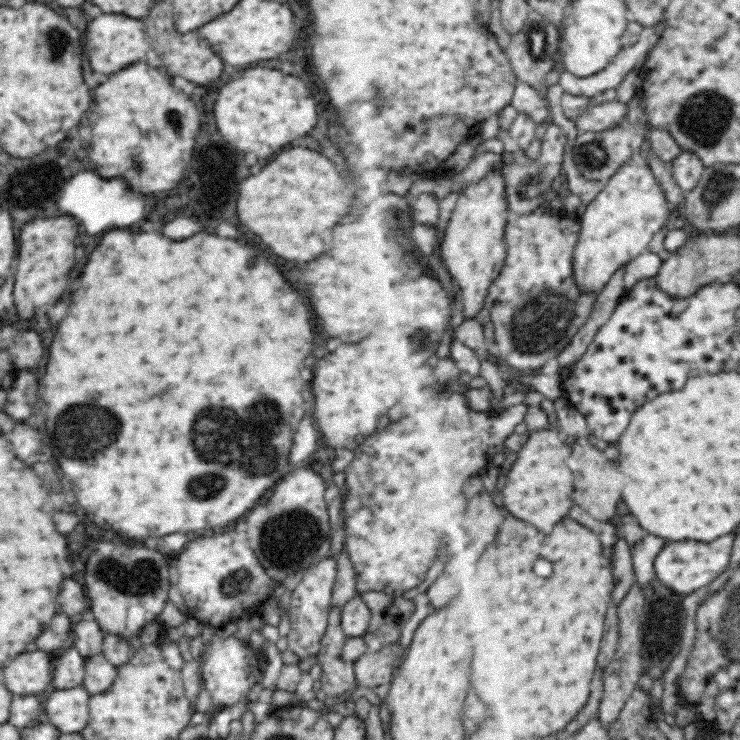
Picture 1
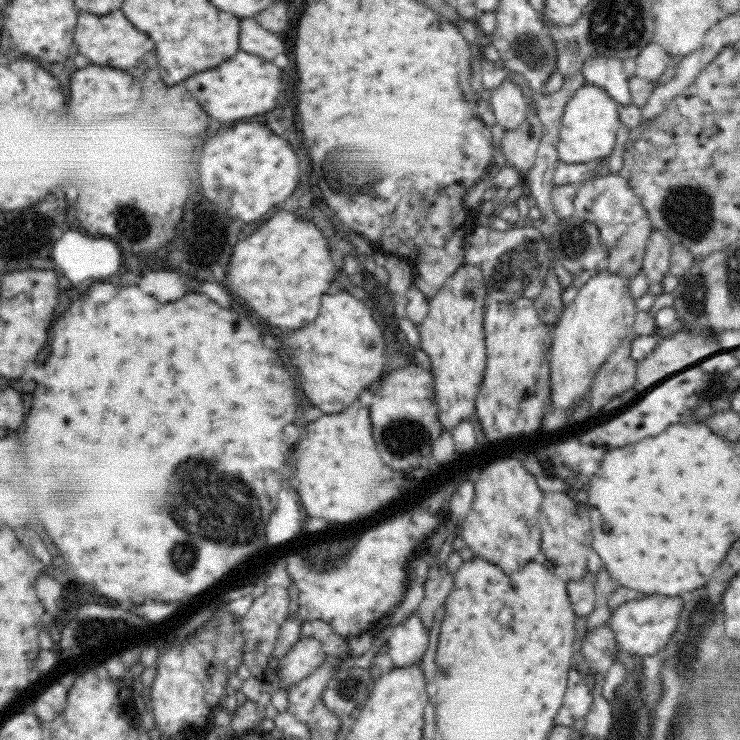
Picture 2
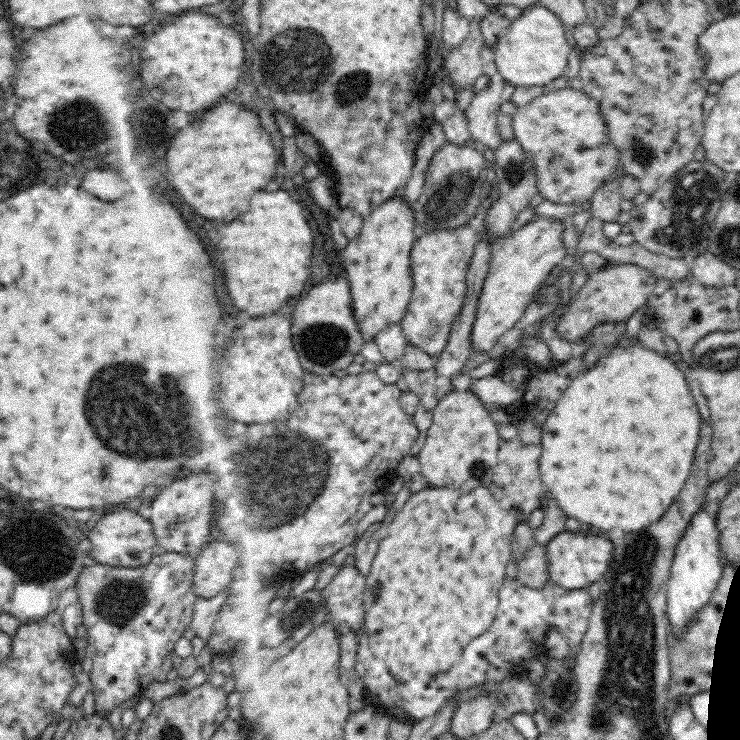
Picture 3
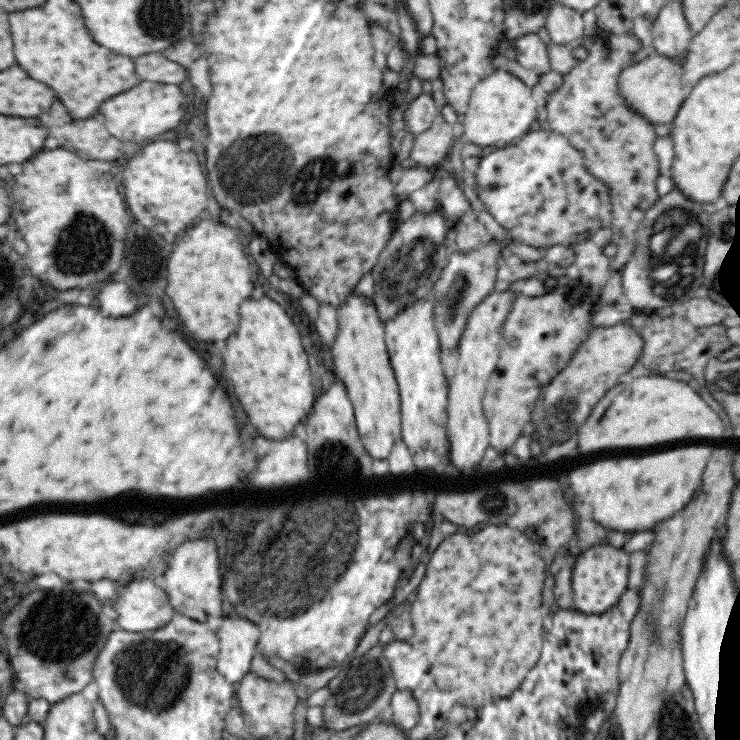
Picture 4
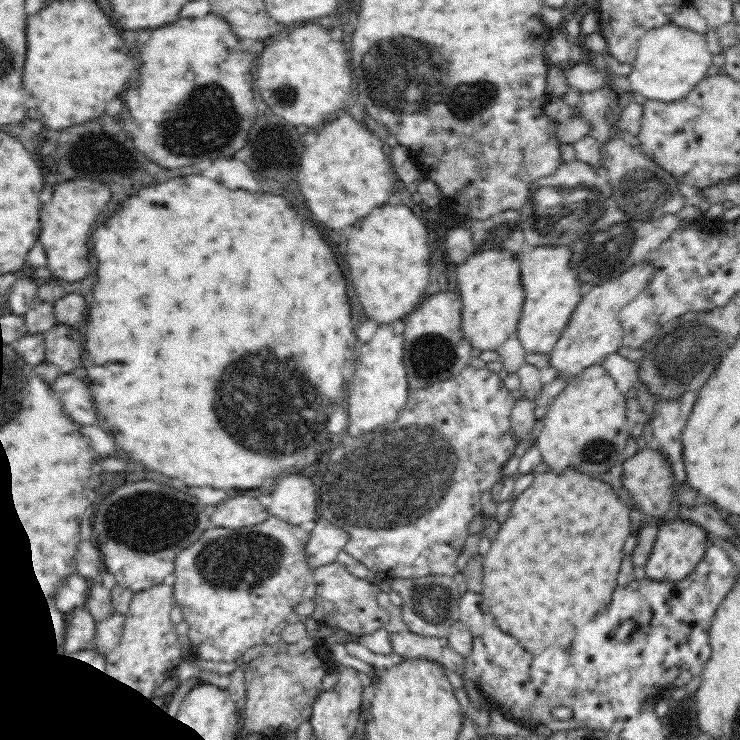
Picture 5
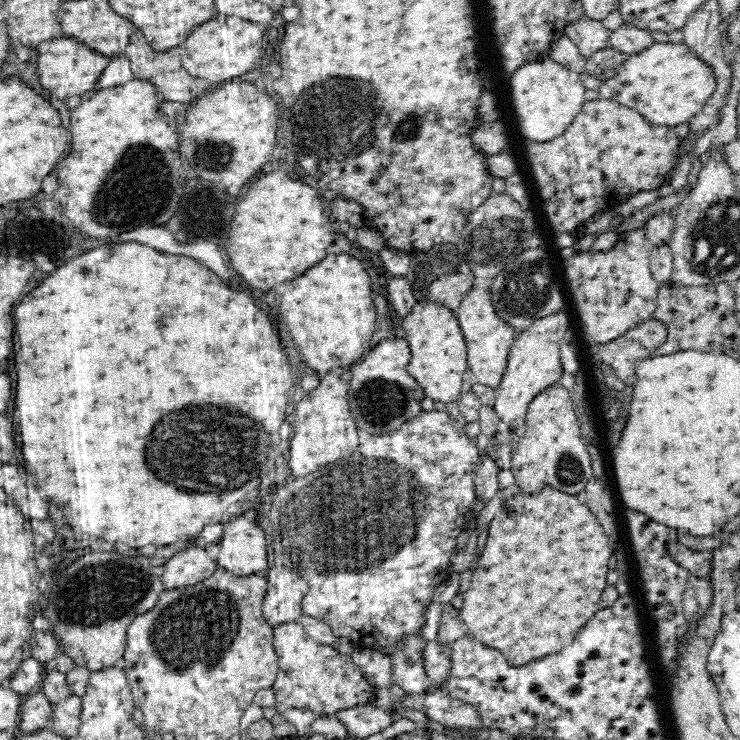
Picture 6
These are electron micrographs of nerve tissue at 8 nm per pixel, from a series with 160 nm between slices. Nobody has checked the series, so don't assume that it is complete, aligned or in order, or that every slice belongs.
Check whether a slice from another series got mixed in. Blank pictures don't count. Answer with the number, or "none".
none

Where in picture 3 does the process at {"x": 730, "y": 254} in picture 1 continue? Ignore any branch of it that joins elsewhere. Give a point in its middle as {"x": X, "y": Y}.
{"x": 614, "y": 294}

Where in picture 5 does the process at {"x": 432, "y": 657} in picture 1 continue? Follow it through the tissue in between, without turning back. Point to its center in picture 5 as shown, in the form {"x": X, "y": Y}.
{"x": 416, "y": 717}

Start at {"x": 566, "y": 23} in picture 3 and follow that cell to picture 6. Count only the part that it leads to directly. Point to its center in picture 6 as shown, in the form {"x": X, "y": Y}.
{"x": 591, "y": 37}

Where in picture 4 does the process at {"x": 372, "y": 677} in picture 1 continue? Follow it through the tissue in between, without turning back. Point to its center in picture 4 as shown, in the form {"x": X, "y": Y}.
{"x": 362, "y": 690}

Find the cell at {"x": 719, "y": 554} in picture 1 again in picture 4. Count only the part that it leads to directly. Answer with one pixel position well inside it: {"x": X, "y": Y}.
{"x": 597, "y": 579}

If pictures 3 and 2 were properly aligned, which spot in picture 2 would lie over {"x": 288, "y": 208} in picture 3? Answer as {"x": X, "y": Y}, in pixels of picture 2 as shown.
{"x": 355, "y": 310}

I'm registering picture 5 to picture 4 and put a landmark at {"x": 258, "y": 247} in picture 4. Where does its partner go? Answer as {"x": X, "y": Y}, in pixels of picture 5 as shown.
{"x": 400, "y": 154}

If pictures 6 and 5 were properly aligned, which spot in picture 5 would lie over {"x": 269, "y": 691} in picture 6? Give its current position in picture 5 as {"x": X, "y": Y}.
{"x": 302, "y": 609}

